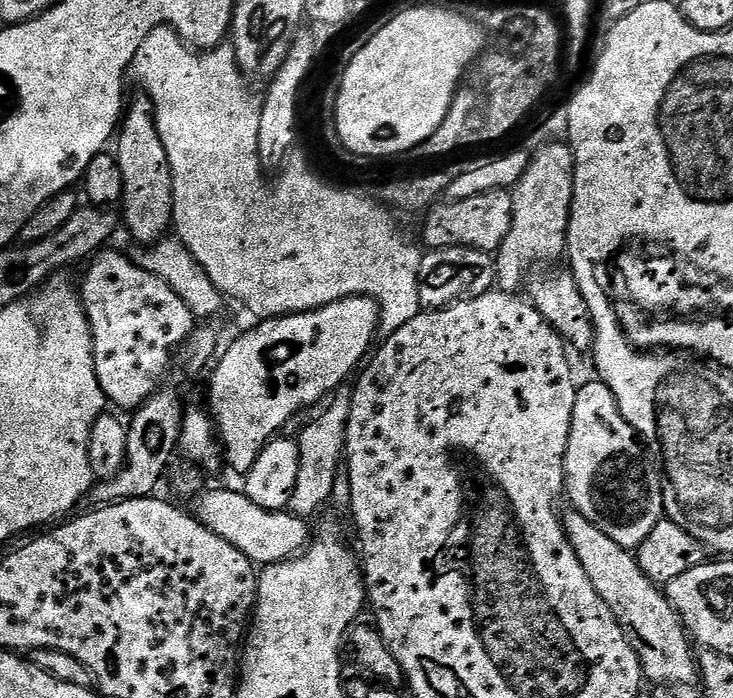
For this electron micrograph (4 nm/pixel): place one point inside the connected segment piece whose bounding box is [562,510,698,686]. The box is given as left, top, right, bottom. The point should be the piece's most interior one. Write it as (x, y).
(663, 645)

